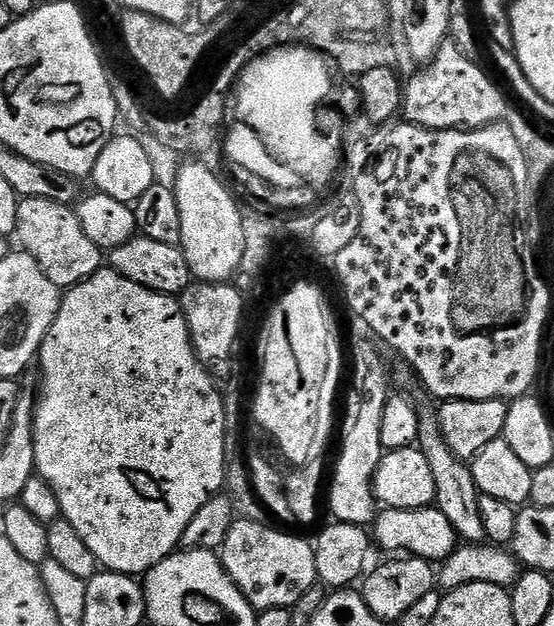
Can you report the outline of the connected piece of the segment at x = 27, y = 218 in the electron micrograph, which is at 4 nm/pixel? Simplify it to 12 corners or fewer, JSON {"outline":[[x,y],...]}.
{"outline":[[21,197],[16,240],[59,290],[104,266],[71,205]]}

